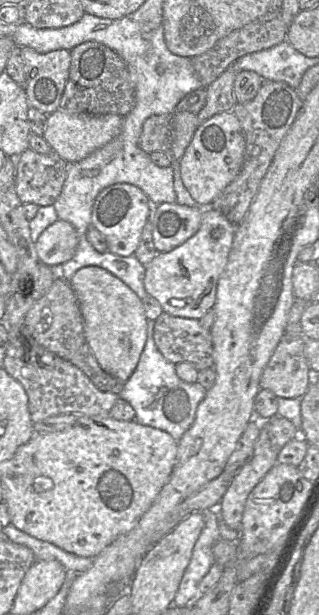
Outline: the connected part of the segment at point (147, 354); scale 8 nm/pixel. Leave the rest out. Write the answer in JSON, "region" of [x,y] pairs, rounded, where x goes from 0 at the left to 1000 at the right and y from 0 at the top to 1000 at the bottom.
{"region":[[[464,519],[461,525],[455,564],[420,605],[370,644],[408,655],[426,686],[511,699],[558,717],[608,686],[618,662],[643,647],[646,634],[621,621],[586,623],[552,610],[549,592],[520,585],[486,559],[486,524]]]}

